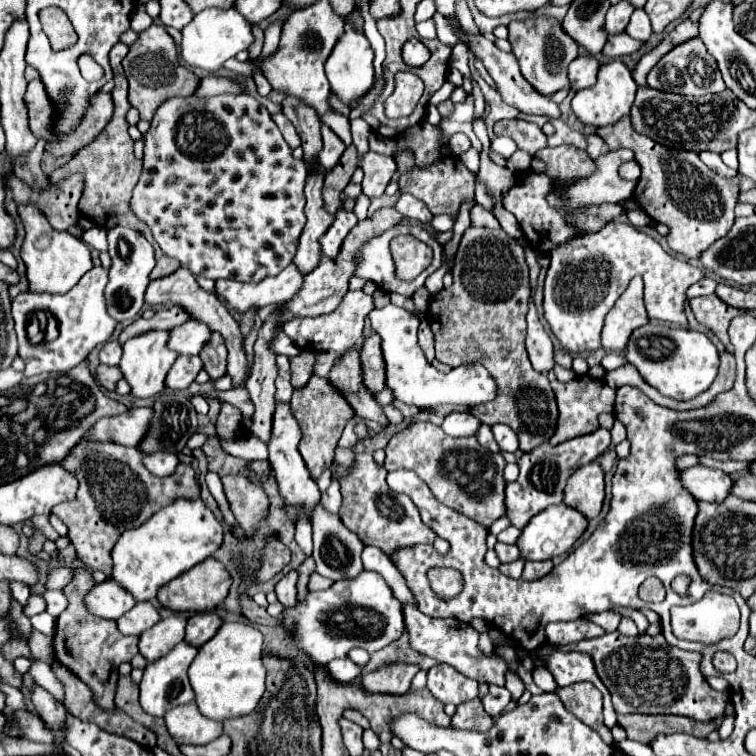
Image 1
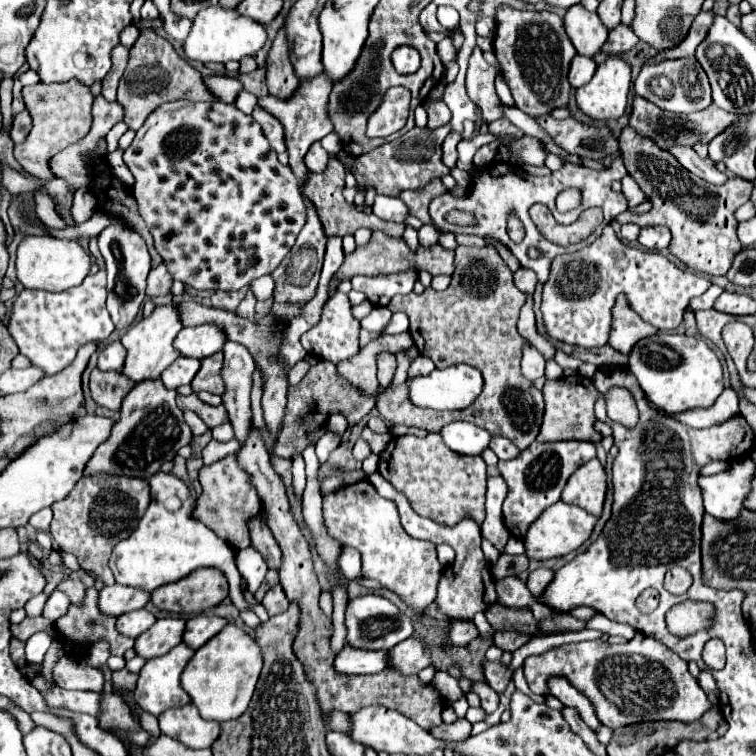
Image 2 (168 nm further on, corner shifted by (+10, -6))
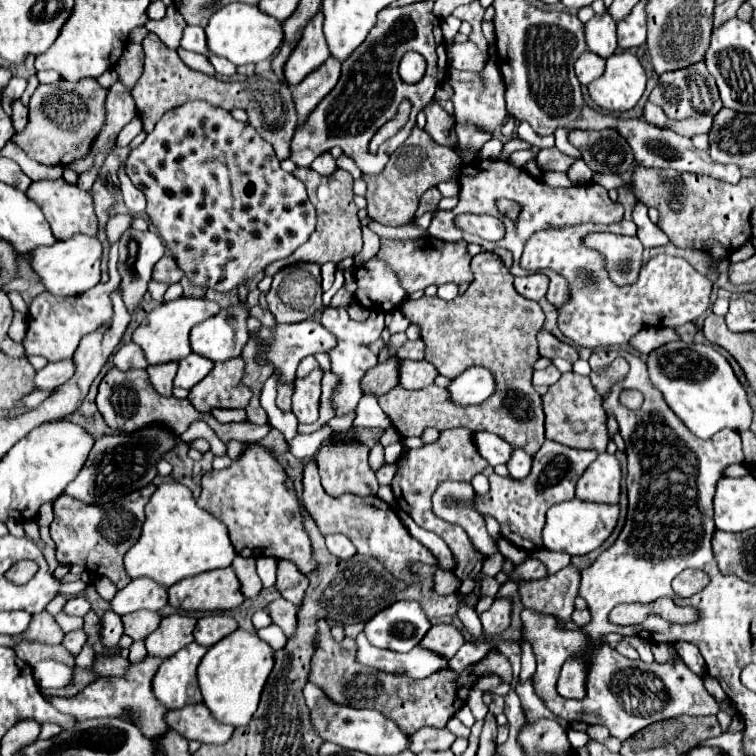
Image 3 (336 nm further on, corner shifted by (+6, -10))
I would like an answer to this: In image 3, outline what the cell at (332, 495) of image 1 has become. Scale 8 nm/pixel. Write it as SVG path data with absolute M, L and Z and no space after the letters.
M339 306L339 308L327 308L321 316L321 324L337 338L337 346L331 348L329 360L331 360L331 372L337 374L337 386L333 388L333 396L331 396L331 404L337 412L337 416L347 416L357 408L357 402L361 400L361 390L359 390L359 380L365 374L365 370L373 368L377 364L377 356L369 352L369 344L375 342L381 336L383 330L383 314L381 312L371 312L369 320L365 322L355 322L349 318L347 308Z

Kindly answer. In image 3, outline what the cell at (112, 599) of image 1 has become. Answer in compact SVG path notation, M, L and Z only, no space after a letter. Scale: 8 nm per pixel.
M147 578L131 580L125 588L117 590L115 598L111 600L113 612L119 616L131 614L135 610L159 610L167 604L167 590L161 588L157 582Z

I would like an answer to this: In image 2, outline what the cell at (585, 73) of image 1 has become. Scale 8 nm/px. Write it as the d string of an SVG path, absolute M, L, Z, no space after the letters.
M577 54L573 60L571 60L571 70L569 70L569 82L573 88L579 88L583 84L587 84L593 74L597 70L597 64L593 58L587 58L587 56L581 56Z

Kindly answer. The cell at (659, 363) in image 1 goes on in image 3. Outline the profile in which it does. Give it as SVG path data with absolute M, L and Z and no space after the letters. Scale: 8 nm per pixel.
M681 340L669 342L647 356L647 370L651 384L663 394L667 406L677 418L697 436L711 438L723 428L745 432L751 426L751 406L747 394L733 374L731 364L709 344L687 344Z

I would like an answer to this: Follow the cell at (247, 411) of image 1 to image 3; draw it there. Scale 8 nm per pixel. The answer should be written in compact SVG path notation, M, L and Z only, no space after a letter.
M111 368L105 378L99 384L99 394L97 394L97 408L103 414L105 422L115 428L115 430L125 430L125 432L135 432L143 428L145 424L169 424L173 426L177 434L183 434L191 422L195 420L205 420L215 434L227 442L227 440L261 440L269 432L269 424L257 426L257 424L221 424L217 422L209 412L199 412L189 400L179 400L179 398L165 398L157 392L153 392L153 386L149 384L147 370L127 370L121 372L117 368Z

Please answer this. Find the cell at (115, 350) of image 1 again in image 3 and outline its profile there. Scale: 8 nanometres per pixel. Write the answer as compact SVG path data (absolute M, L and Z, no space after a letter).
M133 342L123 344L115 354L113 354L113 364L119 370L131 370L131 368L147 368L145 364L145 354L141 352L141 348Z

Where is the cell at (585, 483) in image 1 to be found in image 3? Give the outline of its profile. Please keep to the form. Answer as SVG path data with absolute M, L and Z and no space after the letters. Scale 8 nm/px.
M599 454L599 458L585 470L577 482L575 496L585 502L617 504L621 484L621 466L615 456Z

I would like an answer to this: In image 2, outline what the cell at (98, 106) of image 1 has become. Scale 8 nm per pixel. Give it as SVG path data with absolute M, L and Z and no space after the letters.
M69 80L65 84L45 84L39 82L35 86L23 88L25 108L33 118L33 128L25 142L15 144L15 160L33 176L37 178L53 178L49 170L49 160L65 150L67 146L81 140L91 128L91 104L93 94L89 86L81 84L79 80Z

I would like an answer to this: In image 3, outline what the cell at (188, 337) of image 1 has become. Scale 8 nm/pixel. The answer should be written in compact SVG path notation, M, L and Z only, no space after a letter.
M239 304L223 308L217 316L197 324L191 330L191 350L213 362L223 362L241 356L249 340L247 320L249 312Z

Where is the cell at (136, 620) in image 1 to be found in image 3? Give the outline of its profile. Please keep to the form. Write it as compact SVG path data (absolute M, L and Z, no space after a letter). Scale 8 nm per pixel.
M137 610L133 614L123 616L125 634L133 640L145 640L161 622L161 616L151 610Z

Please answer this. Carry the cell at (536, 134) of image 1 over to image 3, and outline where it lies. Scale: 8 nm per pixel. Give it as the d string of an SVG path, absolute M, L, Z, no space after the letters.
M555 146L553 148L541 148L537 154L537 164L543 170L549 172L567 172L567 168L573 164L575 160L563 152L559 152Z

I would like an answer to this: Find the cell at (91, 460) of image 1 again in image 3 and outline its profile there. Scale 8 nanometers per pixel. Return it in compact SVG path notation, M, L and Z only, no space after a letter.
M149 484L145 488L139 488L119 498L113 506L113 514L107 514L103 506L87 504L73 496L61 494L53 502L55 520L51 524L51 538L57 544L59 564L71 566L73 562L81 562L79 566L91 570L91 574L99 572L99 576L107 576L117 588L125 588L131 582L131 578L123 568L123 556L139 540L141 526L145 520L143 508L153 492L155 492L155 484Z

